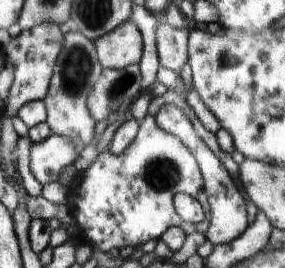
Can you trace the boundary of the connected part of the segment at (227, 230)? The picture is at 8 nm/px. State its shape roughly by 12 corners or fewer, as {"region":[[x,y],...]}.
{"region":[[168,104],[156,120],[200,160],[214,246],[242,238],[246,200],[234,176],[198,136],[192,116]]}

